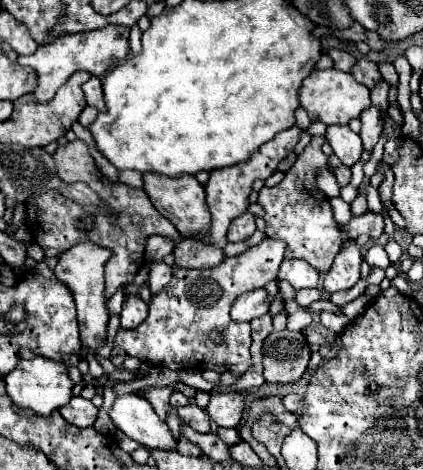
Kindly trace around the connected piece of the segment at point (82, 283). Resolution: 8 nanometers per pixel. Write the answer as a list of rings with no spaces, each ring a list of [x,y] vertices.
[[[84,241],[84,243],[78,243],[78,245],[62,251],[58,255],[58,265],[54,269],[56,279],[62,281],[74,297],[74,303],[78,309],[78,323],[80,323],[80,341],[94,355],[98,355],[96,351],[106,345],[106,327],[108,327],[108,319],[110,319],[106,305],[104,305],[104,295],[102,295],[104,265],[106,265],[108,257],[110,257],[108,249],[104,249],[92,241]]]

